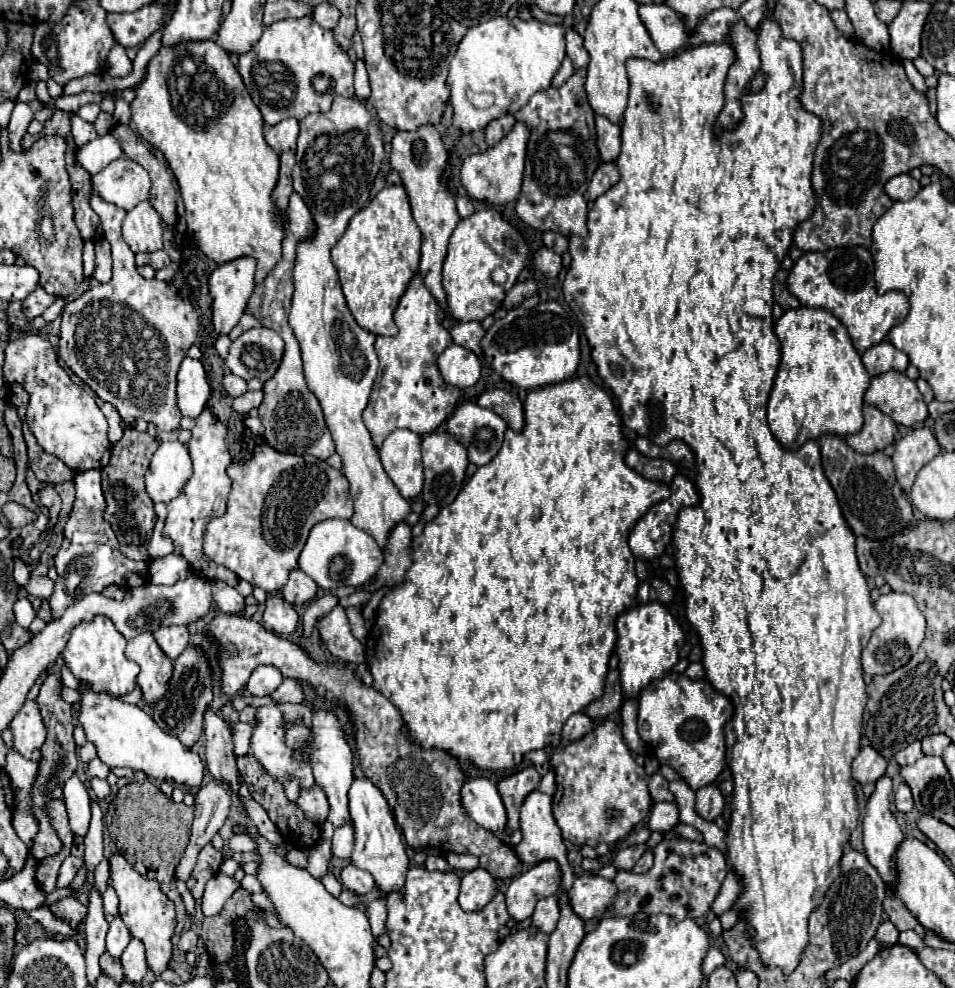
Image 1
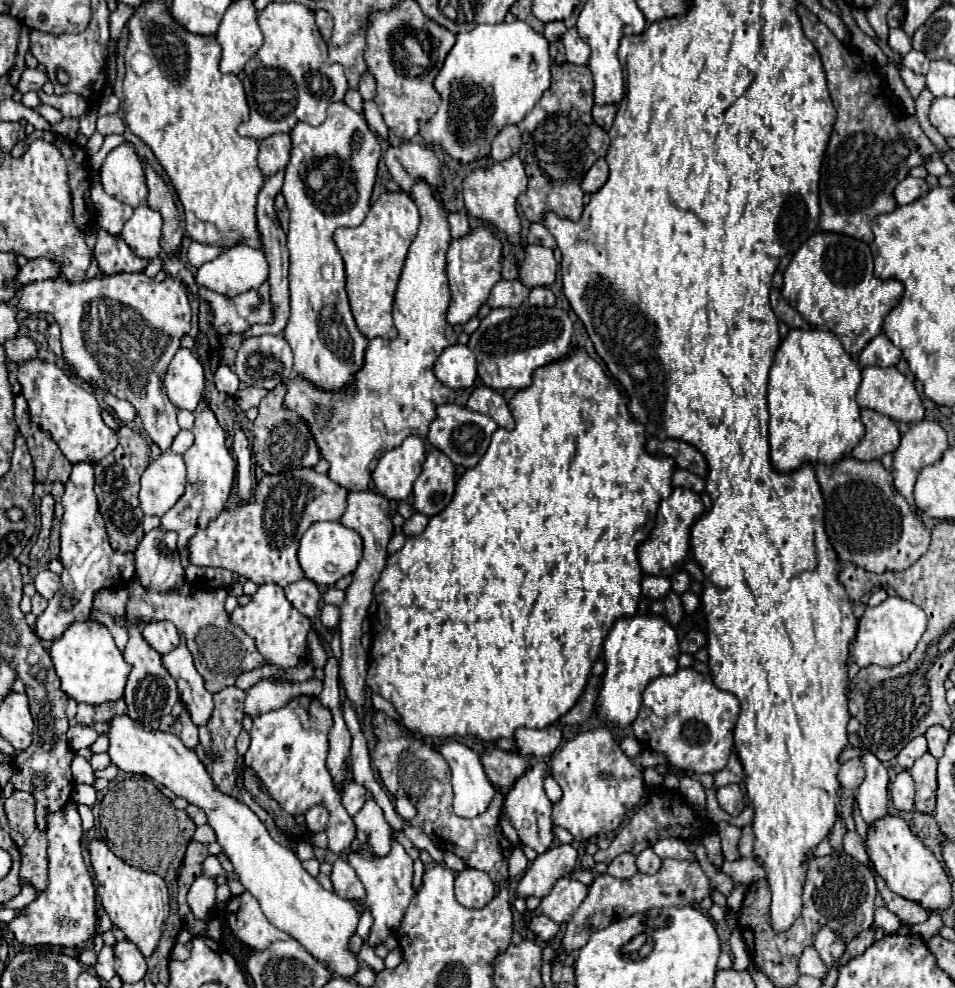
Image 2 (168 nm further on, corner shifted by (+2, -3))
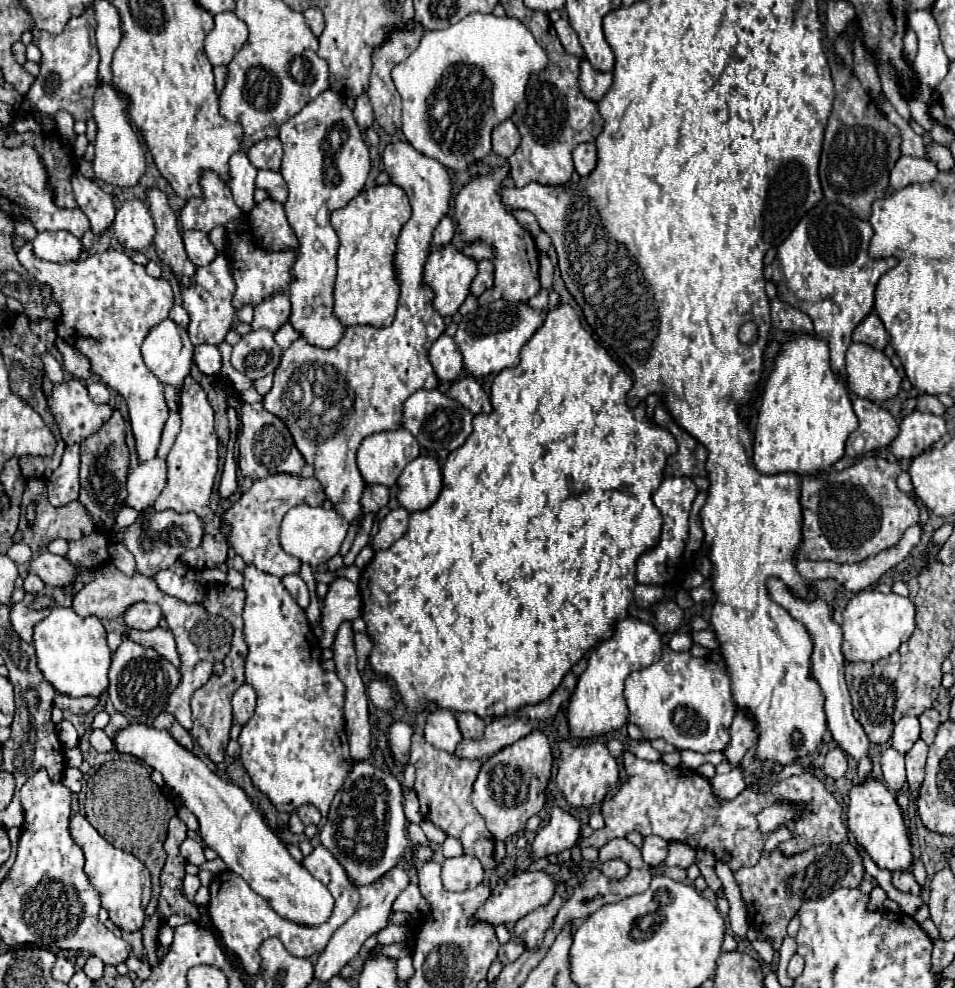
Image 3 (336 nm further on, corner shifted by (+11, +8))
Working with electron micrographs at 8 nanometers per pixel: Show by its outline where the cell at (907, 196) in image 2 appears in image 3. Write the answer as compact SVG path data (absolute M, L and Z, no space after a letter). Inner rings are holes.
M902 155L894 169L890 171L890 185L892 189L902 189L906 185L912 183L928 183L934 181L938 175L938 167L928 161L928 159L920 159L920 157L906 157Z

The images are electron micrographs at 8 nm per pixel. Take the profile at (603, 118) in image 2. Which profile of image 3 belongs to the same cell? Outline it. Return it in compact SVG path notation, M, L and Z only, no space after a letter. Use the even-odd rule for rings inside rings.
M582 59L580 63L580 91L592 99L592 101L600 101L604 97L604 93L610 89L612 85L612 73L604 73L598 71L590 65L588 59Z

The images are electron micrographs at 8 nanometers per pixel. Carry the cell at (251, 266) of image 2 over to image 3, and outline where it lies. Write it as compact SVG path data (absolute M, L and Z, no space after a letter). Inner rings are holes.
M196 229L182 231L182 239L184 239L184 245L186 245L188 259L196 267L204 267L204 265L208 265L216 257L216 249L210 243L210 239L208 239L206 233L196 231Z

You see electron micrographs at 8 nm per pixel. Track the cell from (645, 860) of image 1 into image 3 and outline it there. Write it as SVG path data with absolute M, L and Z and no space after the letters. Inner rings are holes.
M656 835L644 837L644 847L642 847L642 857L650 865L660 865L668 855L668 841Z

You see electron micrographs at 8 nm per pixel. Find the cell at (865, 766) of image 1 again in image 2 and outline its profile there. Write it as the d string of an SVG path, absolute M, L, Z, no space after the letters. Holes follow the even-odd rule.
M861 758L847 760L839 770L839 782L843 788L855 790L863 782L863 778L865 778L865 766L861 764Z

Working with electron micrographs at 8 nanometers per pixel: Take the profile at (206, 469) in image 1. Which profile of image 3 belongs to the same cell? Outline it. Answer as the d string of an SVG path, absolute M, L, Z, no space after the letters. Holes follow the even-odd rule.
M188 377L184 381L182 391L180 391L180 417L182 417L182 429L176 437L172 451L166 457L168 481L166 481L166 487L162 489L160 497L156 499L154 509L156 511L172 509L178 513L188 513L188 511L198 513L204 521L204 541L202 541L204 547L196 549L194 559L198 559L198 555L200 555L200 559L208 561L208 565L214 567L216 563L226 561L226 551L228 551L228 545L226 545L228 541L220 533L220 519L208 507L212 487L214 487L214 477L218 471L218 437L214 433L214 411L206 399L204 389L192 377Z

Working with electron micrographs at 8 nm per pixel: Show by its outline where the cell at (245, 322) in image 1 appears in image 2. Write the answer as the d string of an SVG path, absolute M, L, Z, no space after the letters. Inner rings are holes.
M285 170L273 174L273 176L267 176L265 178L265 184L257 196L257 228L259 228L259 234L263 238L263 244L265 244L265 256L267 256L267 262L269 262L269 275L267 281L270 285L270 300L275 306L275 318L273 324L255 324L251 328L247 328L243 332L243 338L251 338L251 336L261 336L261 334L279 334L285 324L287 324L287 318L289 318L289 286L287 286L287 272L289 272L289 252L287 252L287 234L281 230L281 224L277 220L277 214L275 214L275 196L281 192L281 184L283 184L283 178L285 178Z

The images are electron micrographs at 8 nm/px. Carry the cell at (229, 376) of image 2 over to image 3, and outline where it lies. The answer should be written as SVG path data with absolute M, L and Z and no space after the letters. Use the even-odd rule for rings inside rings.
M198 345L194 349L194 363L204 375L218 375L222 367L218 347L216 345Z

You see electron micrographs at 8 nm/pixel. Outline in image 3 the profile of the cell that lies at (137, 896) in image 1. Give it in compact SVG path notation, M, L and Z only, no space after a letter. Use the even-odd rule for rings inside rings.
M74 815L70 819L70 835L84 853L84 859L86 859L84 873L88 875L96 893L100 895L102 907L110 913L110 921L124 931L138 931L144 921L144 909L150 901L150 873L146 865L140 859L136 859L132 853L126 853L110 845L88 823L84 815Z

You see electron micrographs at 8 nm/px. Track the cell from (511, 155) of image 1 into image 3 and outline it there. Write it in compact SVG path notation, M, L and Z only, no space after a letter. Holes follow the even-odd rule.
M508 165L496 169L484 177L472 177L468 185L455 197L454 213L458 229L464 241L482 241L494 247L494 287L486 289L478 297L478 305L486 305L498 299L512 303L528 303L534 295L540 293L540 273L538 273L538 247L534 237L510 215L502 205L498 191L504 177L508 175Z

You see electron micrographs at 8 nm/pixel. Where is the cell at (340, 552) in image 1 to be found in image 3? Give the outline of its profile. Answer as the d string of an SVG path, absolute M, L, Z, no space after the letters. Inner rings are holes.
M298 505L284 515L284 521L280 527L280 545L286 553L298 557L302 563L308 563L312 569L316 569L318 565L324 565L332 555L340 551L340 545L348 533L348 527L350 525L334 509Z

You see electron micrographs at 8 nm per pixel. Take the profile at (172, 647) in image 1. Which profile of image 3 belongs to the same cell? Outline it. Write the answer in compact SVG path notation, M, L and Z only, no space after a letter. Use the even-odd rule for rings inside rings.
M134 603L126 609L124 613L124 623L132 629L140 629L140 631L150 631L154 627L158 627L162 619L162 613L160 613L160 607L154 605L154 603Z

